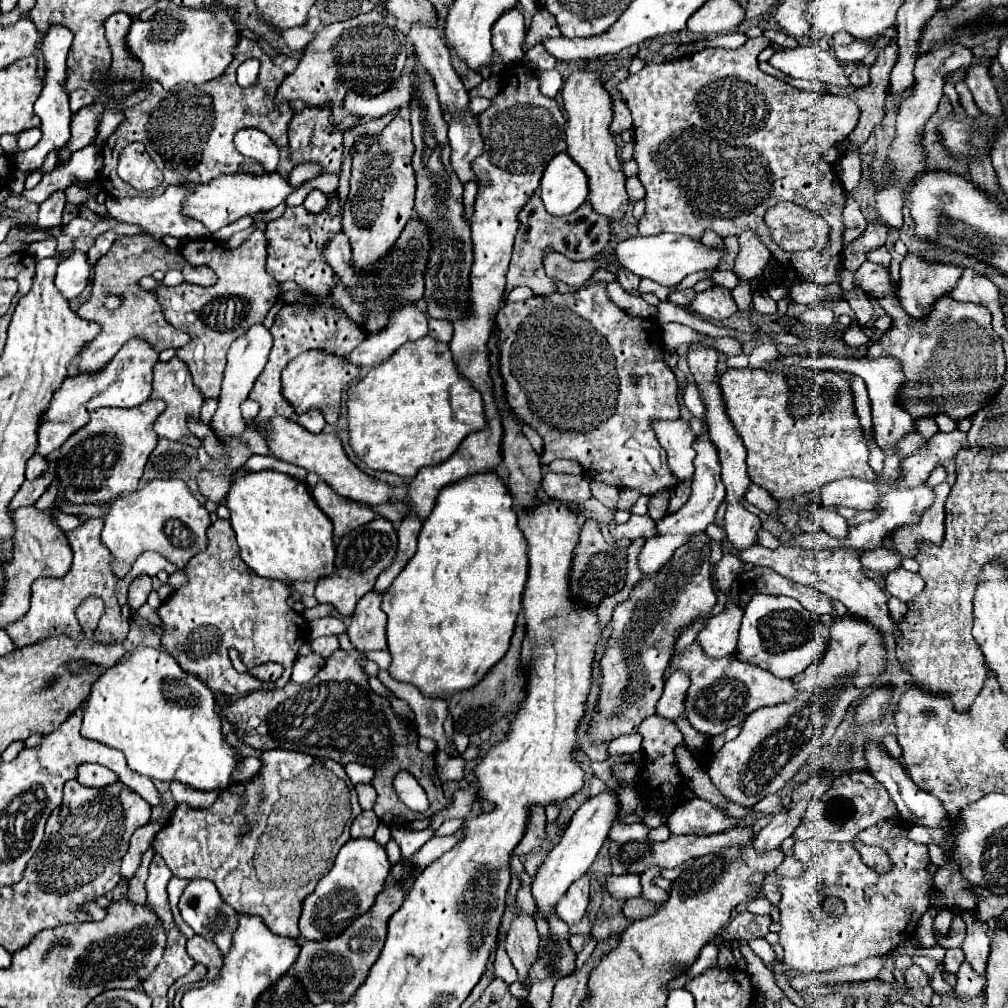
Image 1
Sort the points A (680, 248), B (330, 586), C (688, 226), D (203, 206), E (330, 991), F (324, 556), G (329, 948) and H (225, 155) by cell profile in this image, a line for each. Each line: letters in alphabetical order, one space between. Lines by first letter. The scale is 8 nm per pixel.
A
B
C
D
E G
F
H

